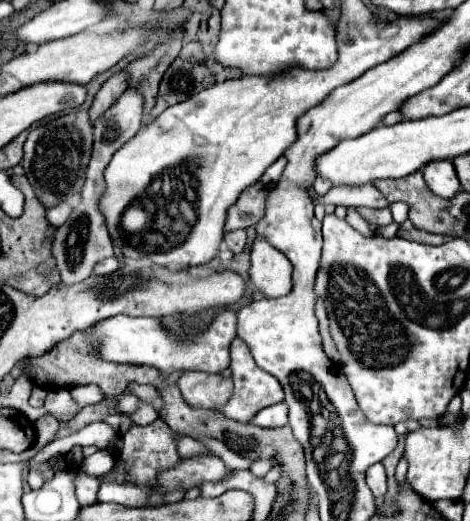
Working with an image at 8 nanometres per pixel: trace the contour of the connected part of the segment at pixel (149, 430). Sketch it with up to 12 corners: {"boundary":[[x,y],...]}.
{"boundary":[[156,419],[122,435],[116,463],[102,481],[152,485],[178,463],[174,431]]}

